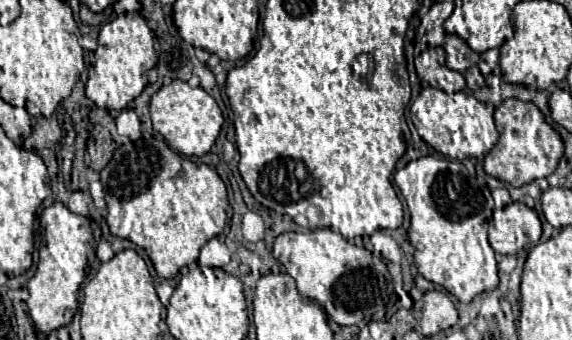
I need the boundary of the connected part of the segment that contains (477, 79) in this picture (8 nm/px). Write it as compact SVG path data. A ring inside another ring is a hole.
M477 67L467 69L467 71L465 71L465 79L467 79L467 87L469 87L471 91L475 91L475 89L479 89L485 85L485 77L479 73Z

